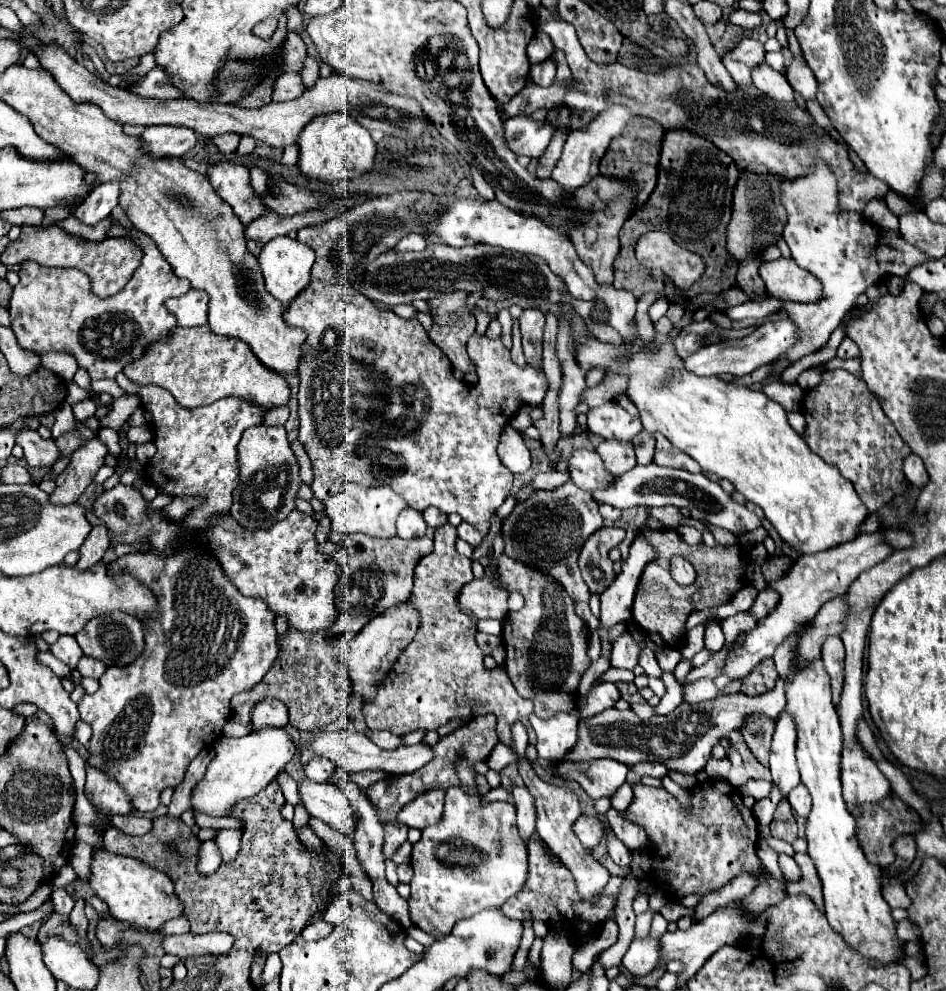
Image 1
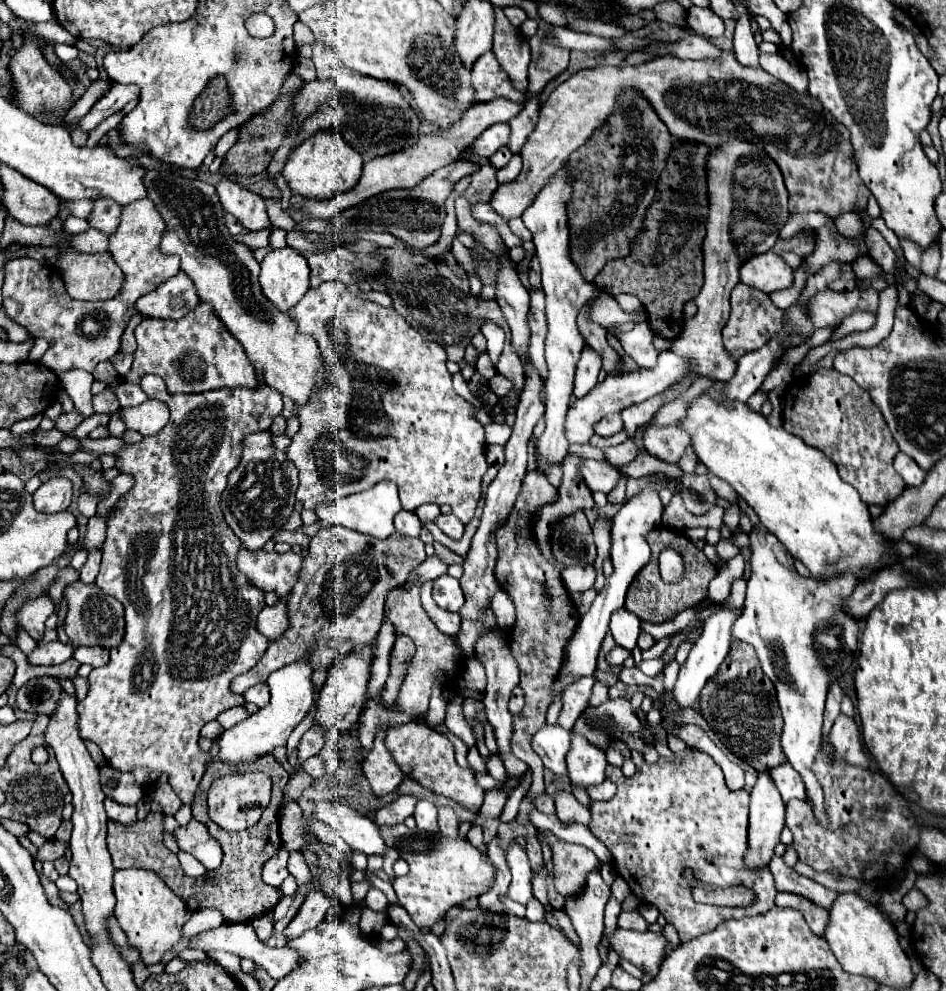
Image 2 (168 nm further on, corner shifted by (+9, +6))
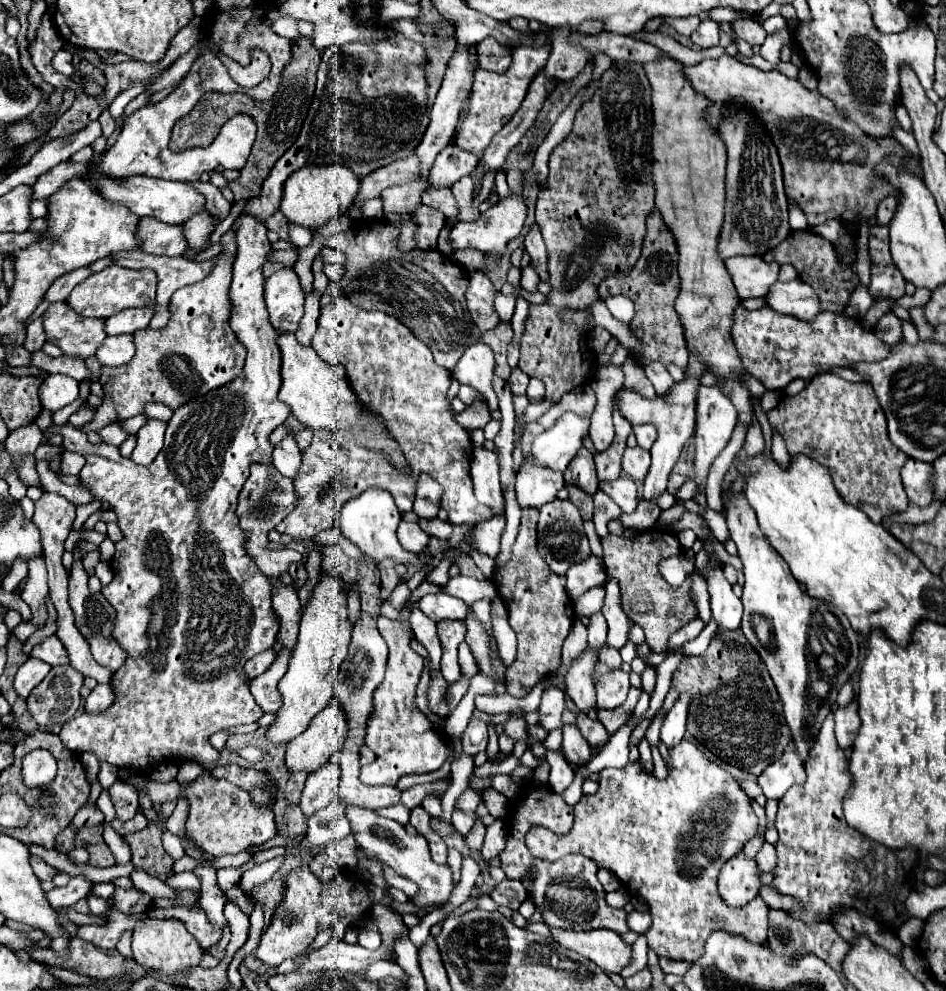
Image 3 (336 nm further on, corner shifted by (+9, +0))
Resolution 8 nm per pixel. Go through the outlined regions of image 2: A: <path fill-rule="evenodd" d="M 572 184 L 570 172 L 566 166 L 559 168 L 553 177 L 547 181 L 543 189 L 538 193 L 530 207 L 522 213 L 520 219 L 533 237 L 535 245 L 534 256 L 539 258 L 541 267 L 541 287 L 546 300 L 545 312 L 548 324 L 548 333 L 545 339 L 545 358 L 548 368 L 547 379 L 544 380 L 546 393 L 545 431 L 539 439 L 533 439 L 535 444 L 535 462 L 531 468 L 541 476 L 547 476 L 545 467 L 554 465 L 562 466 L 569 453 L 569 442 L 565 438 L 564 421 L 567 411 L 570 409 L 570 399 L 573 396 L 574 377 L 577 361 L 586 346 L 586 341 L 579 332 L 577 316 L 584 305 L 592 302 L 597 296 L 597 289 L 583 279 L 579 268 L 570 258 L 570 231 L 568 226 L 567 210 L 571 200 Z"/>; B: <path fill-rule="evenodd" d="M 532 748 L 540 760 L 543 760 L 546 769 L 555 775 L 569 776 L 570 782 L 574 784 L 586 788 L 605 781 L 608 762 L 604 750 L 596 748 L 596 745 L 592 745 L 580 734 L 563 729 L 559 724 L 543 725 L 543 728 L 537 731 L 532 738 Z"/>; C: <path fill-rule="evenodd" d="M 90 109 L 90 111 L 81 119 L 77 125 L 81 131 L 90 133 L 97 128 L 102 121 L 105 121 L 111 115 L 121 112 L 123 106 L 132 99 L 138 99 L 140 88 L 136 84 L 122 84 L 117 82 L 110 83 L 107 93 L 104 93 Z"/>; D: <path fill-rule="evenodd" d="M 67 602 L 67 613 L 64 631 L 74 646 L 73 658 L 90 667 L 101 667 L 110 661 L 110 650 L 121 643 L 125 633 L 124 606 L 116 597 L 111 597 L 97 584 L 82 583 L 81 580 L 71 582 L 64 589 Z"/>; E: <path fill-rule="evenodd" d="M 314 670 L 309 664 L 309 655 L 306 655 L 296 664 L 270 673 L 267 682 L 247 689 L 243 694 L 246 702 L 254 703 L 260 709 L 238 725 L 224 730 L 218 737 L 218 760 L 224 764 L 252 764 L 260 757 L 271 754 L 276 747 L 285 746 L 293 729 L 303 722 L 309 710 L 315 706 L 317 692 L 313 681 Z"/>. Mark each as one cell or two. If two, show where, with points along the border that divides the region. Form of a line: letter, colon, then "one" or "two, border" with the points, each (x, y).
A: one
B: two, border (572, 732), (570, 734), (570, 746), (565, 755), (568, 775)
C: one
D: two, border (74, 648), (79, 645), (99, 644), (109, 650)
E: two, border (266, 682), (270, 696), (268, 702), (260, 708)

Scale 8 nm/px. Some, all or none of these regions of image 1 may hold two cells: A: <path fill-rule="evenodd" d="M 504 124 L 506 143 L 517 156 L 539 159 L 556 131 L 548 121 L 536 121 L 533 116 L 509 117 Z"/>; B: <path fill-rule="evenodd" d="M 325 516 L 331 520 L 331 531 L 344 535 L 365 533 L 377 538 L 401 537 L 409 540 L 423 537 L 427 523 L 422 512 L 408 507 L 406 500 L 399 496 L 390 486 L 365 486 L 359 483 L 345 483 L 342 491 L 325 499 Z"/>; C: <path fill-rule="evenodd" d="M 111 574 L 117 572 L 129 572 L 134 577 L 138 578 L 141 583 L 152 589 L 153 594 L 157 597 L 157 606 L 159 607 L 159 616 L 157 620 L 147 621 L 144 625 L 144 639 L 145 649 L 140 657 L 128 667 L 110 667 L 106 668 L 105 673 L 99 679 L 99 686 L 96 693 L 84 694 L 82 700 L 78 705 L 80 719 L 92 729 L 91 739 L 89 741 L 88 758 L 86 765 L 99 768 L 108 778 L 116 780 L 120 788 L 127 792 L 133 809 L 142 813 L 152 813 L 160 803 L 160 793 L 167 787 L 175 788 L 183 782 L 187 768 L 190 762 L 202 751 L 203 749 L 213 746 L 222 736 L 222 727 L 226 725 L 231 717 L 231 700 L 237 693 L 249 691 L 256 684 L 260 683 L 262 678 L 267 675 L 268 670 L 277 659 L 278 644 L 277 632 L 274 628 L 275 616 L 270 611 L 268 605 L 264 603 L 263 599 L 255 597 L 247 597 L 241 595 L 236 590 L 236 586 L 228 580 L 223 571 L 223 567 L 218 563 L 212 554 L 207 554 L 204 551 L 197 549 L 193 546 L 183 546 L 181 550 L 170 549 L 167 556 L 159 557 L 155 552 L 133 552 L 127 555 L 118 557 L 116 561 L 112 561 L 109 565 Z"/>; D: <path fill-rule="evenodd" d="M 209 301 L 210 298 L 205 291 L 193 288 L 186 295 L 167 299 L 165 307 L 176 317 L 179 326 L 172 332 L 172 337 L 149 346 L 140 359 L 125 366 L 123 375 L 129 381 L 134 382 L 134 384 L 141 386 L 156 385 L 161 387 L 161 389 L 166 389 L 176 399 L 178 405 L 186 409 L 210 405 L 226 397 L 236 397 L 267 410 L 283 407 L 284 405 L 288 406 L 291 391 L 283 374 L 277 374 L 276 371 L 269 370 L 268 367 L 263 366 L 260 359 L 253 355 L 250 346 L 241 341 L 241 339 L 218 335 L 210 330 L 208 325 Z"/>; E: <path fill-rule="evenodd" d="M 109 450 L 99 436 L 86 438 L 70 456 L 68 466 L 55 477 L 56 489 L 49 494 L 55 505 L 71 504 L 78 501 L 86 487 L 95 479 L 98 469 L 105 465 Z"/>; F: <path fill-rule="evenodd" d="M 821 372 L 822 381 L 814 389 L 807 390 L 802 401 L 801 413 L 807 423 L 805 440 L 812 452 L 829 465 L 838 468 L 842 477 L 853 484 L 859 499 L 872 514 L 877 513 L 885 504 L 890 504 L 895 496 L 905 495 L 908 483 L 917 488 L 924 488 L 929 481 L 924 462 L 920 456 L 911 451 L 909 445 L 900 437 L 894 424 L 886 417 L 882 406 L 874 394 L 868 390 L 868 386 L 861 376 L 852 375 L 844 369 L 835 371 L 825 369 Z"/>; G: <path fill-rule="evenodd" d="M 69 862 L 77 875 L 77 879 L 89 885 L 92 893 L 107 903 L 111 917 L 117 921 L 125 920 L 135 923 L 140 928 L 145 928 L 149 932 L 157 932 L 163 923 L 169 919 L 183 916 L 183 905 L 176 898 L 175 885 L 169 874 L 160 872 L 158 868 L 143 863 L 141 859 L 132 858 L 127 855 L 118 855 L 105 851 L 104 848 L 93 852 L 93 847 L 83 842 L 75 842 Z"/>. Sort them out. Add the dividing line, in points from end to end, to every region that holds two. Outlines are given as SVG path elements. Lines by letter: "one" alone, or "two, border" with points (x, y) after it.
A: one
B: two, border (407, 506), (395, 518), (394, 528), (397, 535)
C: one
D: two, border (207, 324), (193, 326), (179, 326)
E: one
F: two, border (912, 452), (902, 461), (903, 475), (908, 482)
G: two, border (93, 852), (89, 863), (90, 873), (87, 883)

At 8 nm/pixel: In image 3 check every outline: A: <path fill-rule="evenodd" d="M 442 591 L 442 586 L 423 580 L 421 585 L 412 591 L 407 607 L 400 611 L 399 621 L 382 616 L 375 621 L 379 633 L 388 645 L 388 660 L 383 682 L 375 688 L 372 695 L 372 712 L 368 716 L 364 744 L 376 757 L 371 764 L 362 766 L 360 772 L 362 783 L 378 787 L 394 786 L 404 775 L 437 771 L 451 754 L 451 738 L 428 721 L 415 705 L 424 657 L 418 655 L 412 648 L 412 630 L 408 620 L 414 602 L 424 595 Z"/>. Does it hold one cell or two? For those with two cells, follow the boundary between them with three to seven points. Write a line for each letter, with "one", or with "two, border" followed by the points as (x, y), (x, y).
A: one

